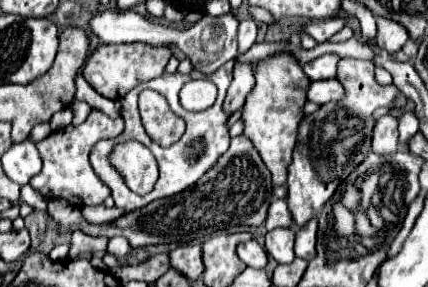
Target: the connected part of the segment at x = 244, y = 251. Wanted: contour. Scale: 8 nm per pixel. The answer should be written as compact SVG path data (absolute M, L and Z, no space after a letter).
M256 239L240 243L236 251L238 251L238 257L252 269L262 269L268 263L268 253L264 247L258 245Z

